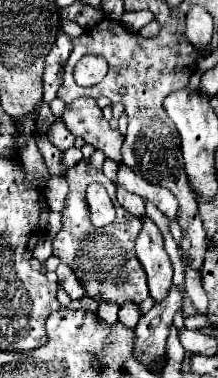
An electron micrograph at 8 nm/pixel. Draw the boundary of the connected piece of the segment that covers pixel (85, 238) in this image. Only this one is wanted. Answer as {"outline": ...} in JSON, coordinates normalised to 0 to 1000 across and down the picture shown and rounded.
{"outline":[[[431,405],[413,421],[376,421],[349,442],[321,442],[303,452],[303,479],[321,489],[321,505],[294,532],[284,558],[284,606],[248,622],[239,638],[239,669],[321,712],[339,712],[349,733],[367,733],[376,759],[394,765],[394,786],[431,791],[440,802],[532,802],[560,812],[569,802],[642,802],[679,786],[679,754],[670,754],[670,722],[651,722],[651,701],[615,669],[624,627],[651,606],[642,579],[569,558],[550,542],[532,558],[532,579],[450,606],[422,595],[404,569],[404,542],[385,526],[385,500],[468,468],[468,431],[477,405]]]}

